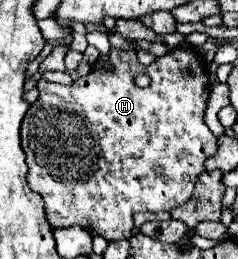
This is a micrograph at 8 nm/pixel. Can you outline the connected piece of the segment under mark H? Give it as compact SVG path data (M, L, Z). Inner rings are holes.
M174 48L170 54L162 56L162 58L156 58L150 66L142 66L138 60L136 60L136 52L116 52L116 50L110 50L110 64L112 64L112 74L104 74L102 68L98 68L98 64L92 66L92 72L80 80L76 80L74 84L70 86L62 86L62 84L56 84L56 82L48 82L44 78L38 80L38 90L40 90L40 96L38 100L28 108L24 120L22 120L22 130L20 130L20 136L22 136L22 150L26 152L26 164L30 168L28 172L28 184L34 192L38 192L44 202L46 202L46 216L48 216L48 222L54 226L54 228L60 228L60 226L72 226L72 224L80 224L82 228L88 230L88 226L94 228L94 234L96 236L102 236L106 240L122 240L122 238L130 238L130 230L134 226L132 222L132 214L134 212L160 212L160 210L166 210L170 212L172 208L184 204L190 196L192 196L192 190L194 190L194 182L196 178L206 170L204 168L204 162L206 158L214 156L216 152L216 136L210 132L210 128L204 124L204 110L206 110L206 100L208 100L208 94L210 94L210 88L208 88L208 64L202 62L194 48ZM136 74L148 74L150 76L150 86L148 88L140 88L134 84L134 76Z

